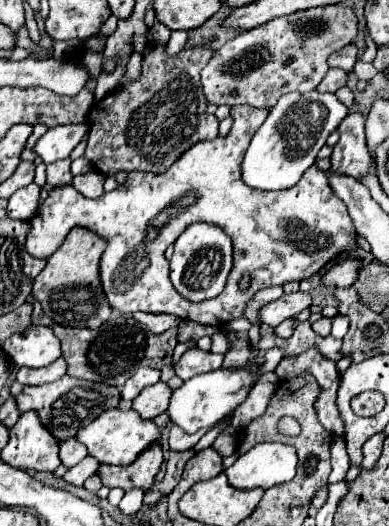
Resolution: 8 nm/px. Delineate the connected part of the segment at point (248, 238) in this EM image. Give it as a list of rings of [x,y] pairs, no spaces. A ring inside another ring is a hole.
[[[245,104],[245,106],[235,106],[235,124],[233,124],[233,128],[231,128],[231,132],[229,132],[227,136],[217,136],[215,140],[203,140],[203,142],[193,144],[193,146],[191,146],[187,152],[183,152],[165,172],[159,172],[159,174],[153,174],[153,172],[129,172],[129,174],[127,174],[127,180],[125,180],[123,184],[119,184],[113,192],[103,194],[103,196],[99,196],[99,198],[93,198],[93,200],[91,200],[91,198],[87,198],[87,196],[81,196],[81,192],[75,190],[73,186],[57,186],[57,188],[53,188],[53,190],[49,192],[49,196],[43,200],[39,214],[35,214],[35,216],[29,220],[29,222],[31,222],[31,230],[29,230],[29,236],[27,236],[27,250],[29,250],[33,256],[37,256],[37,258],[43,258],[45,254],[51,256],[51,254],[61,246],[61,242],[65,240],[65,236],[69,234],[71,228],[83,226],[83,228],[89,228],[89,230],[93,230],[95,234],[103,236],[103,238],[109,242],[107,250],[105,250],[103,256],[101,256],[101,284],[103,284],[103,288],[105,288],[107,300],[109,300],[109,304],[111,304],[113,310],[119,310],[119,312],[139,312],[139,310],[141,310],[141,312],[151,312],[151,314],[173,314],[173,316],[177,316],[177,318],[181,318],[181,320],[193,320],[193,322],[207,324],[207,326],[221,326],[221,324],[225,324],[225,322],[243,318],[249,300],[251,300],[259,290],[269,288],[269,286],[281,286],[281,284],[291,282],[291,280],[309,278],[309,276],[313,276],[315,272],[319,272],[319,270],[321,270],[331,258],[335,258],[337,254],[341,254],[341,252],[351,252],[351,250],[355,248],[355,228],[353,228],[353,222],[351,222],[351,218],[349,218],[349,214],[347,214],[347,208],[345,208],[345,204],[333,194],[331,186],[327,184],[325,172],[323,172],[321,168],[317,168],[317,164],[309,166],[309,168],[303,172],[299,184],[295,184],[295,186],[291,186],[291,188],[287,188],[287,190],[267,192],[267,190],[251,188],[251,186],[247,186],[247,184],[243,182],[243,178],[241,178],[243,156],[245,156],[245,152],[247,152],[247,148],[249,148],[249,140],[253,138],[253,132],[257,132],[257,128],[265,122],[267,112],[269,112],[267,108],[255,108],[255,106],[247,106],[247,104]],[[193,222],[215,224],[215,226],[223,228],[225,234],[233,240],[233,270],[231,270],[231,274],[229,274],[229,280],[227,280],[225,290],[223,290],[217,298],[213,298],[213,304],[189,304],[185,298],[181,298],[181,296],[177,294],[177,290],[173,288],[173,284],[171,284],[171,280],[169,280],[169,262],[167,262],[167,258],[165,258],[165,250],[167,250],[167,246],[173,244],[173,242],[179,238],[179,234],[181,234],[189,224],[193,224]],[[243,276],[249,276],[249,278],[251,278],[247,290],[241,290],[241,288],[239,288],[239,282],[243,280]]]

